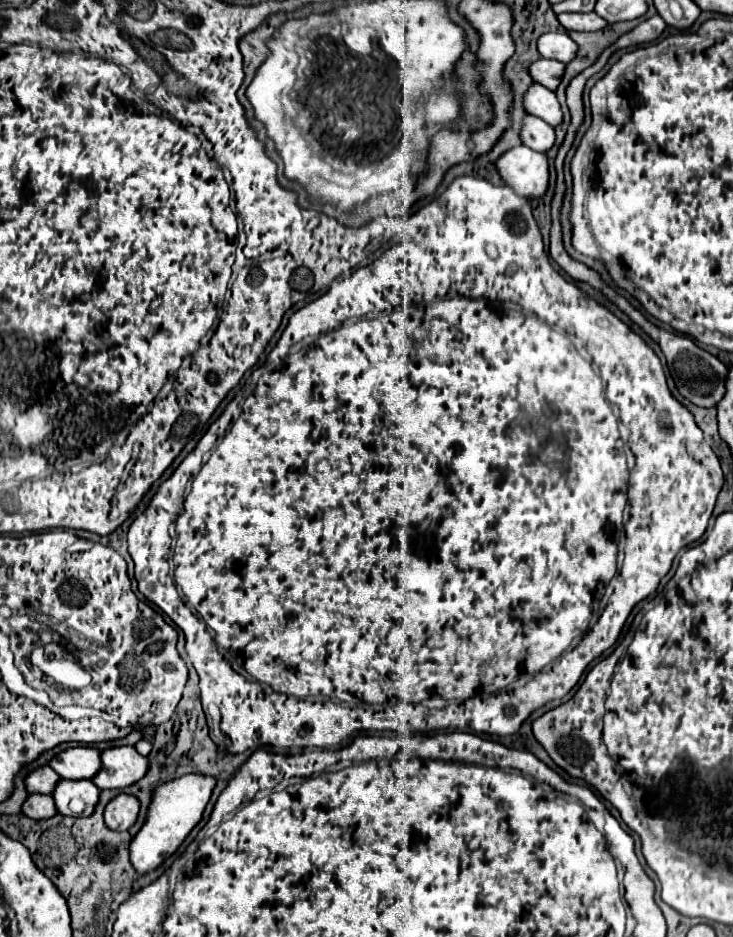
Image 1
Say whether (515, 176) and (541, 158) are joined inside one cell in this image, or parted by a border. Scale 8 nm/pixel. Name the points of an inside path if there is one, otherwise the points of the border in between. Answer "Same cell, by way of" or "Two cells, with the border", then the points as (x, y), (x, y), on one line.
Same cell, by way of (521, 177)

